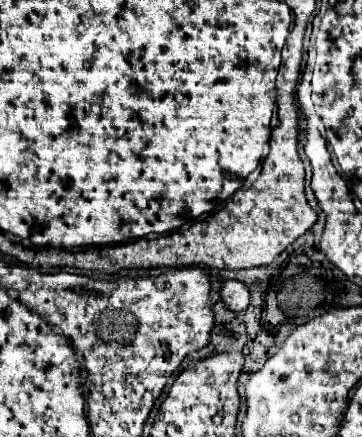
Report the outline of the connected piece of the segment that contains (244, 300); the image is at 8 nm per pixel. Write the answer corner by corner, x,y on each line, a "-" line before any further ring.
234,279
224,281
220,295
222,295
222,301
226,303
226,307
232,311
244,311
250,305
250,291
240,281
234,281

